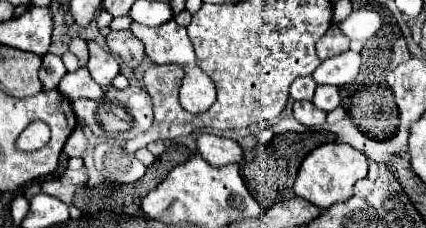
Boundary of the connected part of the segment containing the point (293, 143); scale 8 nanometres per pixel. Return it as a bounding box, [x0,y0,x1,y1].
[240,130,336,210]

